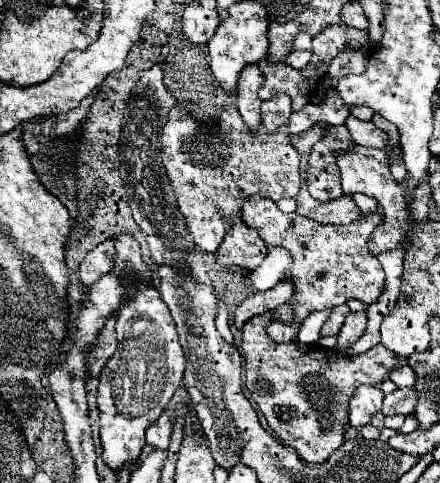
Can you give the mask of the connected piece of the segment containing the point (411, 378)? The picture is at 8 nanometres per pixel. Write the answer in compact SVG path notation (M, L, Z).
M405 364L405 366L397 366L393 368L393 372L389 374L389 378L397 384L397 388L409 388L411 384L415 384L415 372Z

